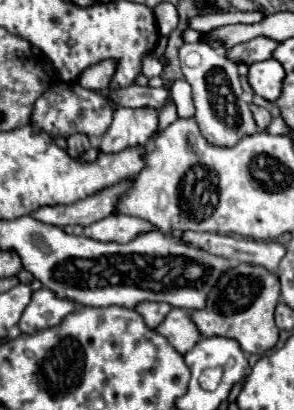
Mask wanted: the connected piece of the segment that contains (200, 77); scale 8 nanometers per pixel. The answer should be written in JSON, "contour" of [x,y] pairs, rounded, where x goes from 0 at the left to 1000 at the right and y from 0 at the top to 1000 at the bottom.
{"contour":[[[701,102],[626,107],[612,117],[612,161],[619,180],[653,210],[660,259],[667,259],[667,298],[714,351],[741,356],[796,356],[823,332],[871,322],[871,298],[844,254],[823,244],[823,210],[810,185],[810,161],[782,151],[755,127],[721,117]]]}

